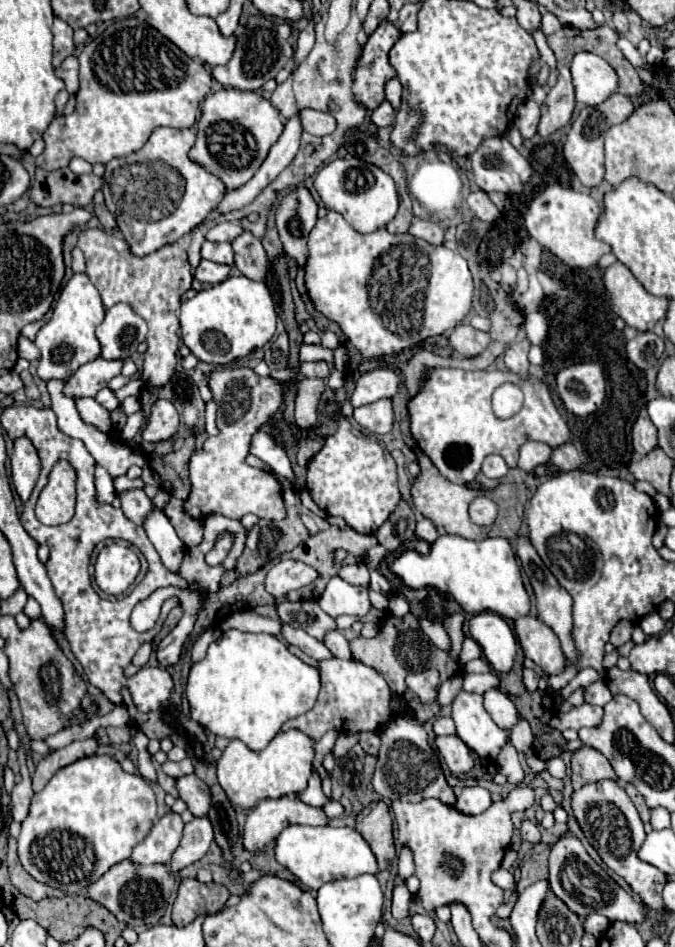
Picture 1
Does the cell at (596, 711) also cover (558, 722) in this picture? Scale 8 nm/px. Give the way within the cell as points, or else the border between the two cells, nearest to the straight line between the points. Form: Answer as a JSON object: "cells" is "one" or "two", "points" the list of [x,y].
{"cells":"one","points":[[591,717],[558,725]]}

